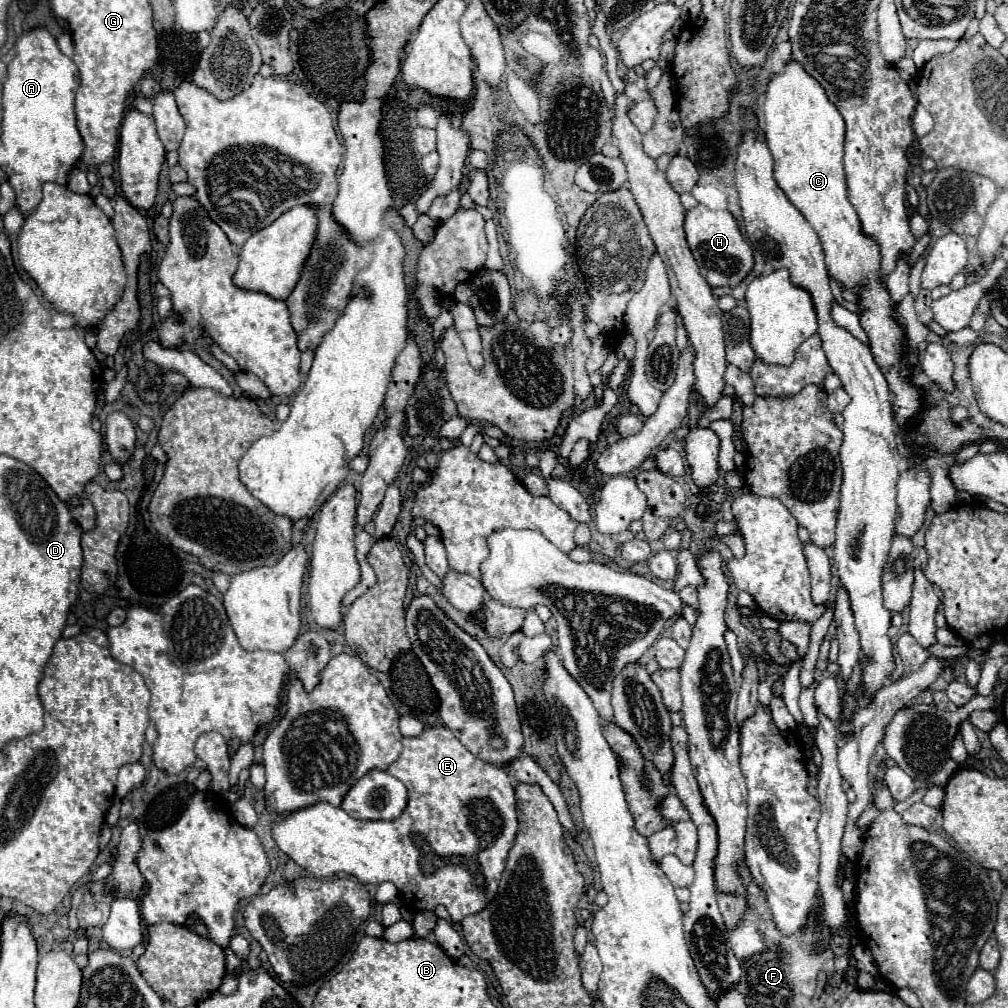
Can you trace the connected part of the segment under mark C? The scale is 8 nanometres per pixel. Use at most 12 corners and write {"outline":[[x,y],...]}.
{"outline":[[800,62],[768,82],[774,178],[816,230],[906,424],[922,392],[880,250],[846,196],[844,118]]}

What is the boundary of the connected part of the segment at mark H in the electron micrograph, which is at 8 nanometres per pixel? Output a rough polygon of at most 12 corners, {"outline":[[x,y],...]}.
{"outline":[[702,204],[684,220],[710,286],[738,286],[752,248],[728,210]]}

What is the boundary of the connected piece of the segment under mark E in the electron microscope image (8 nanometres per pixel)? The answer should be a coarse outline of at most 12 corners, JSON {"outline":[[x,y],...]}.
{"outline":[[444,726],[404,738],[400,818],[318,802],[274,824],[316,878],[484,910],[514,788]]}

